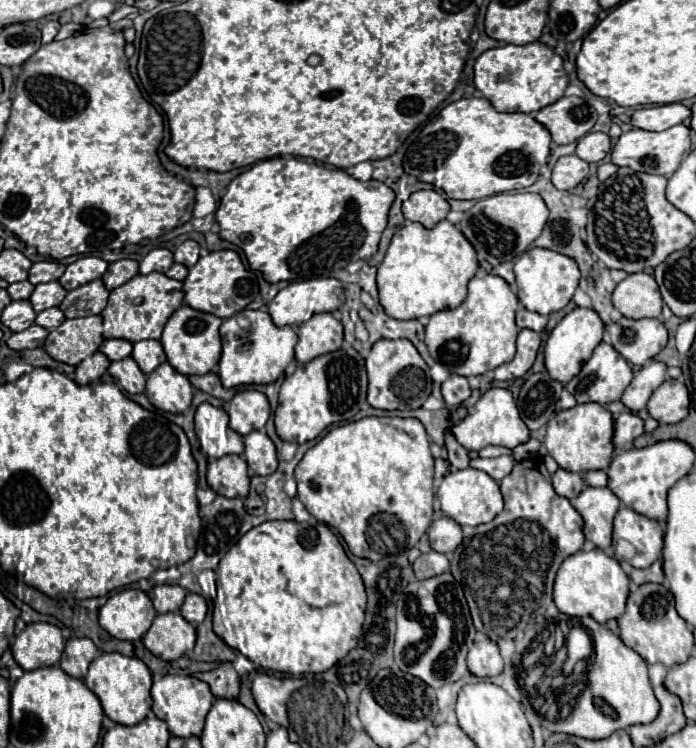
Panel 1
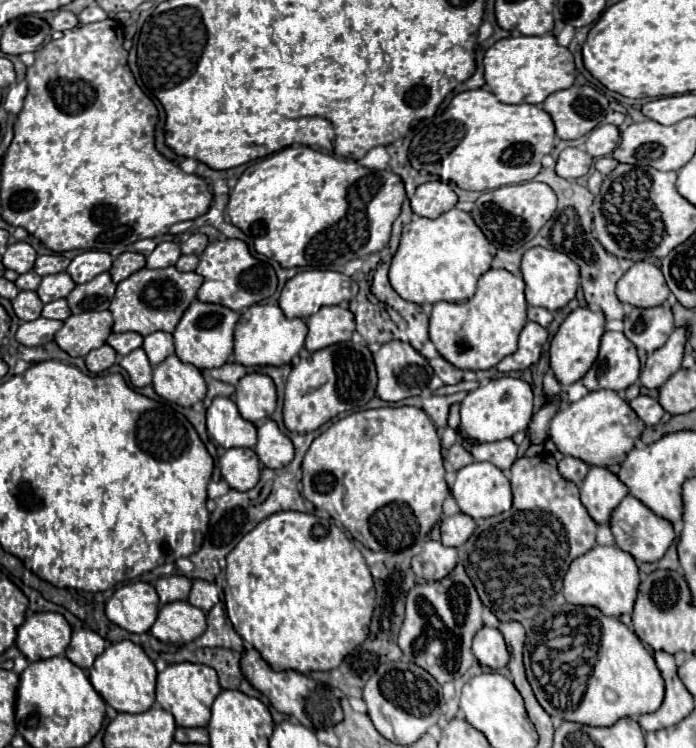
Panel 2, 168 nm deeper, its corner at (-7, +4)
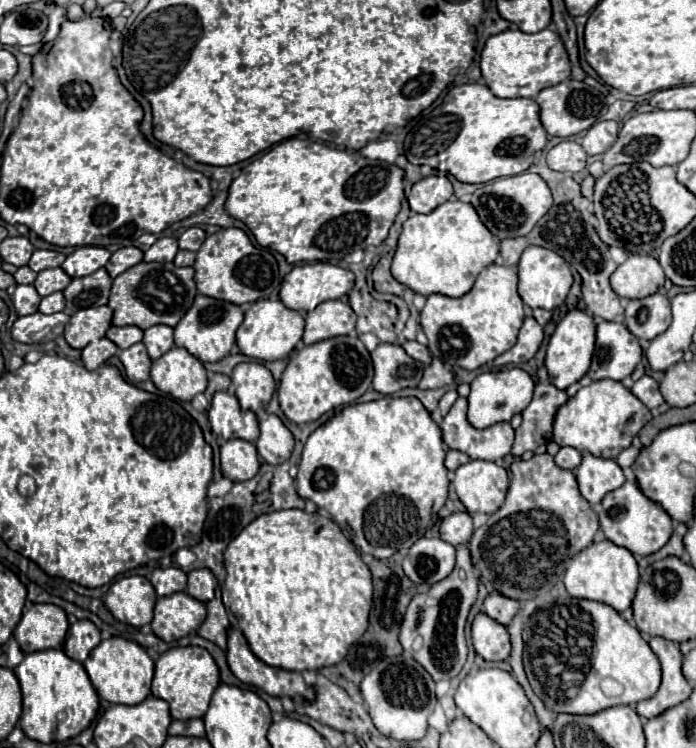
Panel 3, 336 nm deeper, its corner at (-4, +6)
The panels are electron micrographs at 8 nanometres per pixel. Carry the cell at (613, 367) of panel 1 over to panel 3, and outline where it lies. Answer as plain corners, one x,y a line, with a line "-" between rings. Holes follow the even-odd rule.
601,322
597,324
597,346
589,368
591,380
623,380
641,362
643,350
639,340
625,324

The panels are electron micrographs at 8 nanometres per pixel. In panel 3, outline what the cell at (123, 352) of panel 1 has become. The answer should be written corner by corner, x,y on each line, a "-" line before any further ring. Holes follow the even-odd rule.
111,326
107,330
107,338
111,342
115,342
119,348
129,348
129,346
141,342
143,330
137,328
137,326
121,326
121,328
119,326

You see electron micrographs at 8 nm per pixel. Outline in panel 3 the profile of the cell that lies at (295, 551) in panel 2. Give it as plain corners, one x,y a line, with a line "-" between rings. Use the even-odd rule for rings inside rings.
277,510
261,514
229,542
225,570
223,604
237,616
237,628
247,638
251,652
269,666
303,672
339,664
349,646
367,630
373,604
371,572
341,528
319,512

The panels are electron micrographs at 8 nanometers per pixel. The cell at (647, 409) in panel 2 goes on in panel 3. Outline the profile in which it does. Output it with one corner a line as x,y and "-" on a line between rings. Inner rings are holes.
647,374
633,384
631,392
633,392
649,410
655,410
659,404
665,402
663,396
661,396
661,392
659,392
659,384
657,384
651,376
647,376

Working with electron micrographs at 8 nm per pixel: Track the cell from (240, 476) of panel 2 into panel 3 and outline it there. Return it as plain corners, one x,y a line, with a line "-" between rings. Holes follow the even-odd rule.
231,438
221,446
221,470
233,482
251,480
259,470
259,456
253,442

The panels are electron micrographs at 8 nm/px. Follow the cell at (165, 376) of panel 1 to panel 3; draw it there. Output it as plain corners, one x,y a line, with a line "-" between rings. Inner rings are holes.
179,346
153,360
151,380
161,392
179,400
191,400
207,388
207,372
203,362

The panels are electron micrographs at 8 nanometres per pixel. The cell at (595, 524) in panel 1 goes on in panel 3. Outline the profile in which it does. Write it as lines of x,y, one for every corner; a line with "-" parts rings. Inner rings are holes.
589,452
583,454
581,464
575,468
579,490
591,504
601,502
601,498
625,482
625,474
617,460
599,458

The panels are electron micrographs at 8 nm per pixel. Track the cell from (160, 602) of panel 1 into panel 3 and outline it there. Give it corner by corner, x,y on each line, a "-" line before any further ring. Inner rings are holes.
157,568
151,574
151,582
159,596
169,596
175,592
183,592
187,586
187,574
181,568

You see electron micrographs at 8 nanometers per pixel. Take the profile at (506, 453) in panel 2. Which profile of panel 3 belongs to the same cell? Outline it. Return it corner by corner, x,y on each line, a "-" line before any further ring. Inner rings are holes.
457,398
455,404
451,406
451,410
443,416
443,422
441,422
441,430
443,430
443,442
453,448
453,450
459,450
459,452
465,452
471,460
499,460
499,458
505,458
511,450
511,444
513,444
513,428
511,428
511,422
497,422
493,426
487,426
487,428
475,428
471,426
471,422
467,420
467,398

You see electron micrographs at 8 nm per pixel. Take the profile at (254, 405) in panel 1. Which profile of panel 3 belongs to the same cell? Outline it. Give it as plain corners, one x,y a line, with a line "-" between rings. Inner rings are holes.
241,362
233,368
231,382
243,410
261,410
275,392
273,374
259,362

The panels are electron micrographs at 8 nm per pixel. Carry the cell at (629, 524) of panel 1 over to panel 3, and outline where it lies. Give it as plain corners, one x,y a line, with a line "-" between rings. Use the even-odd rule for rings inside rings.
627,480
623,486
611,490
601,500
597,512
599,512
601,530
605,532
607,540
611,540
617,546
625,546
627,550
631,550
633,554
639,554
639,556
649,556
649,554
657,552
659,548
663,548
667,544
667,540
673,534
671,516
661,508
659,502
649,500
641,492
641,488
635,480

